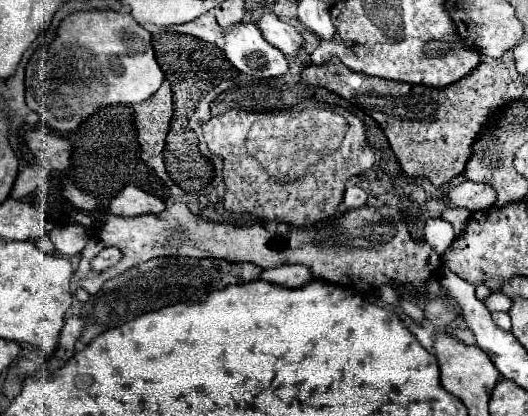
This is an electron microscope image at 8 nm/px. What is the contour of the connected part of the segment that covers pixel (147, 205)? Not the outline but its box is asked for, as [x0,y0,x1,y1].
[108,185,166,217]

